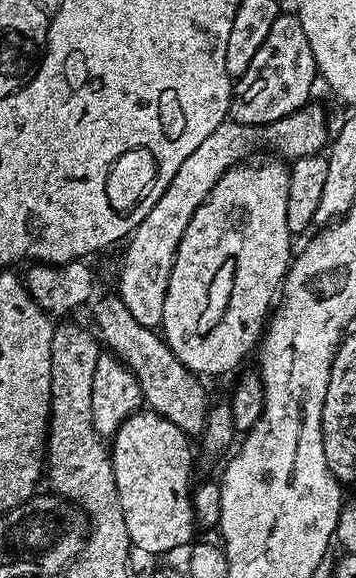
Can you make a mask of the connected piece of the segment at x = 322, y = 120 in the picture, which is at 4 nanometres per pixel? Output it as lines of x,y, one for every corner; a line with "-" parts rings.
315,105
302,106
297,112
276,122
268,122
262,128
243,126
230,120
221,123
217,128
213,128
213,133
187,157
185,164
177,168
177,176
173,176
173,180
169,180
169,184
158,191
159,199
153,204
150,203
145,220
141,220
139,227
129,235
127,251
123,254
123,267
119,270
117,297
123,301
125,308
129,308
137,324
155,328
162,323
165,292
169,288
169,276
173,272
173,260
181,244
181,236
185,236
185,228
189,228
193,212
201,208
213,184
221,180
225,171
250,159
247,157
250,156
251,150
257,149
258,146
268,146
269,149
284,154
279,155
284,159
294,160
301,156
318,154
328,145
327,114

